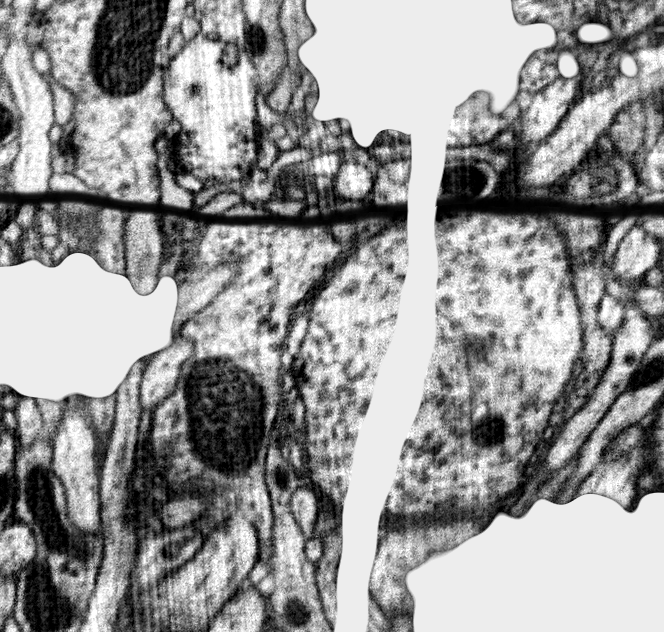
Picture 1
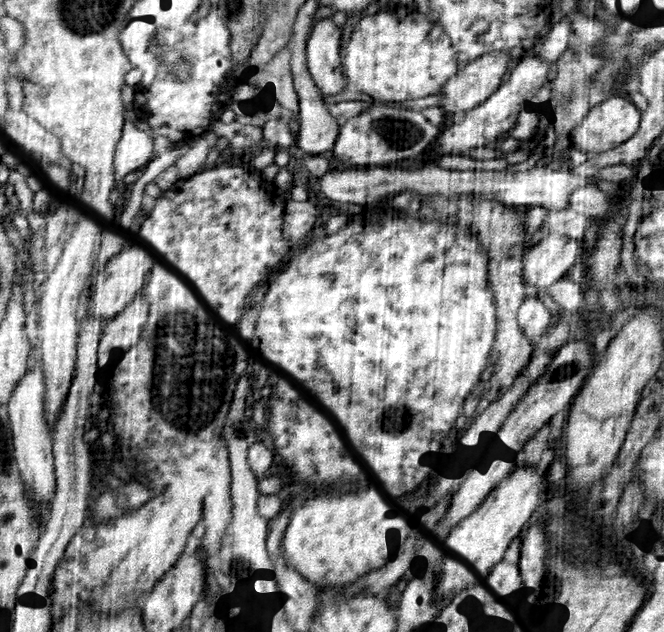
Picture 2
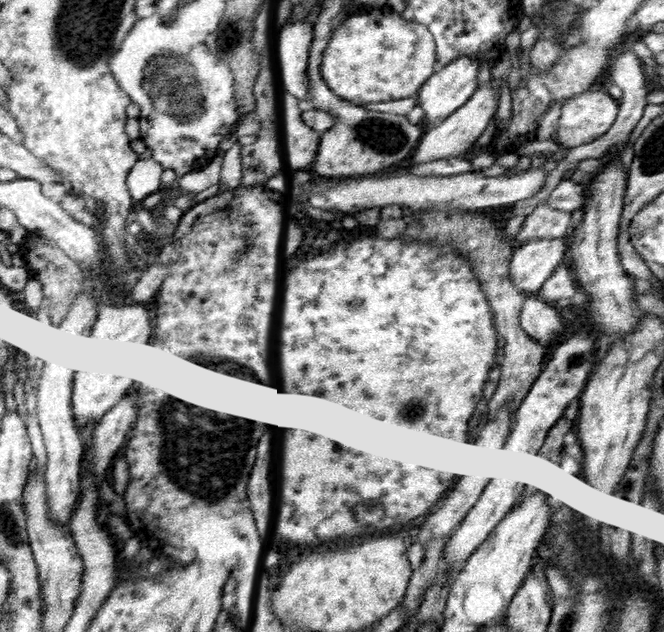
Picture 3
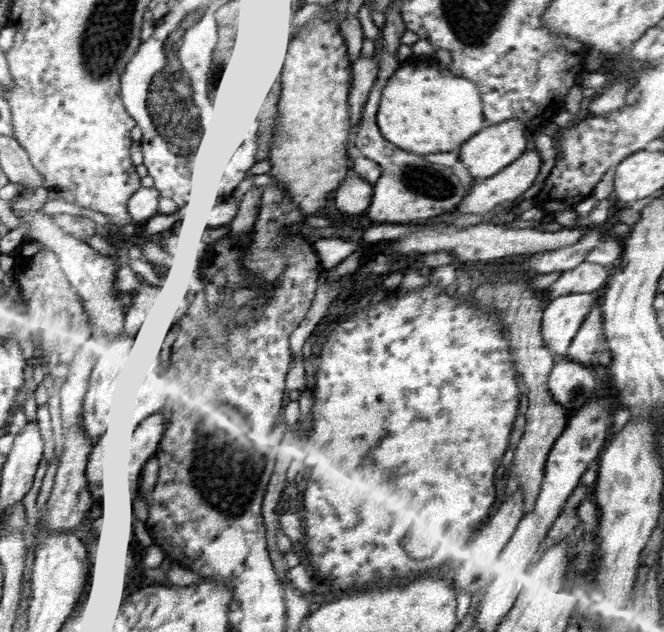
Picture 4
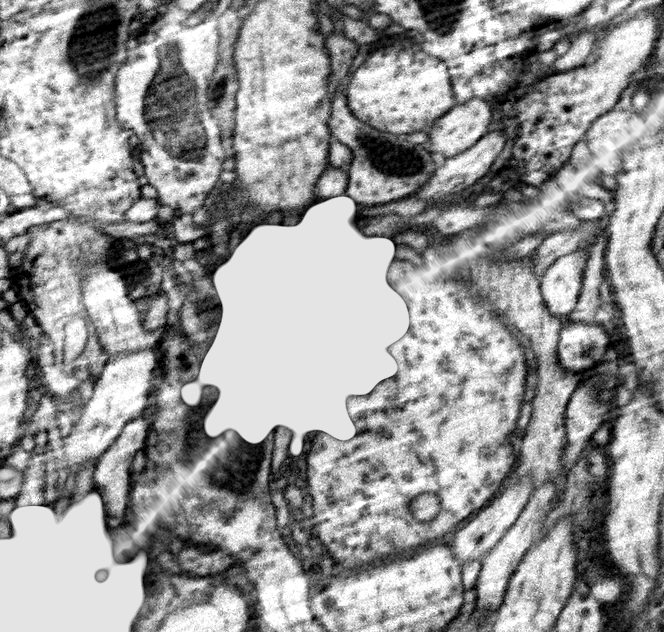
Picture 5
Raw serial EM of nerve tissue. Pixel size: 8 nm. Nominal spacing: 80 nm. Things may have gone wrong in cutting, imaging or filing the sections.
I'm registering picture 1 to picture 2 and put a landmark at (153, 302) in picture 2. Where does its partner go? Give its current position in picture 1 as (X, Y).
(186, 353)

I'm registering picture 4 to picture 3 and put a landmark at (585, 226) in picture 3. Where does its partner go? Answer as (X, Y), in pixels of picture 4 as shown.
(625, 281)

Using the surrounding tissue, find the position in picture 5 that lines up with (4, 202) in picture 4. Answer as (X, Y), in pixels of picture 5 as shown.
(7, 221)

